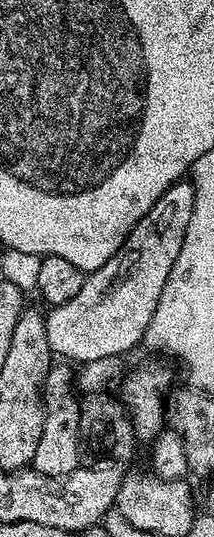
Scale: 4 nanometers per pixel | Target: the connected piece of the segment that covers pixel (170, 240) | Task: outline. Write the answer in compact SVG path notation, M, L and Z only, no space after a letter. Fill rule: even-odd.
M193 182L173 183L162 194L160 201L156 201L156 205L148 209L148 213L132 229L132 233L128 233L117 253L104 265L100 265L100 269L86 275L84 285L80 285L80 293L76 293L72 301L64 301L59 307L50 307L45 312L48 345L55 356L81 365L101 358L120 357L125 351L130 351L143 342L145 330L152 321L152 313L156 313L156 305L160 305L160 293L164 293L168 273L172 273L172 265L176 265L176 257L180 257L180 245L184 245L188 221L192 221L193 204Z

